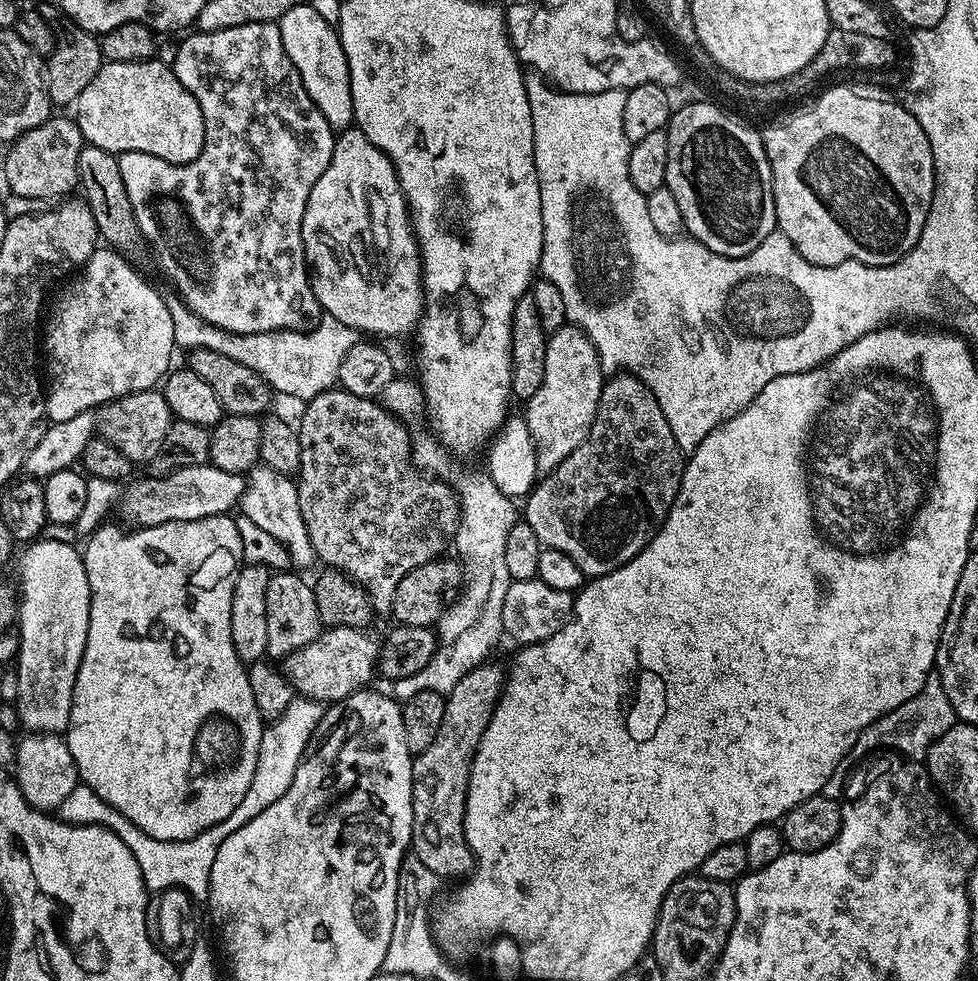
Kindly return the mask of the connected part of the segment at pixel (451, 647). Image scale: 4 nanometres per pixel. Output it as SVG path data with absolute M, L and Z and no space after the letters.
M393 378L382 390L378 403L390 414L403 421L408 430L412 461L419 472L424 472L452 487L460 502L460 525L456 527L454 544L464 551L462 564L466 569L466 583L462 594L444 609L444 613L434 625L436 649L434 658L426 662L418 674L402 678L391 685L390 692L397 701L403 702L414 698L414 694L438 692L447 694L470 674L479 664L485 663L496 648L496 636L504 636L502 626L502 602L506 590L510 590L512 579L506 567L506 537L510 526L518 522L518 504L511 496L500 492L498 486L487 475L479 476L460 464L455 464L453 453L449 452L430 429L430 416L426 411L424 392L415 379L400 380Z

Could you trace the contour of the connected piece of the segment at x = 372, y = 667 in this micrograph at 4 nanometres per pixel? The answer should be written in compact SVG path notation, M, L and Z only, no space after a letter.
M324 628L310 646L302 646L302 650L294 650L294 654L283 657L282 671L284 677L296 688L299 695L316 700L319 704L331 706L339 700L345 700L350 694L367 689L376 672L378 655L377 641L368 637L367 631L358 628Z

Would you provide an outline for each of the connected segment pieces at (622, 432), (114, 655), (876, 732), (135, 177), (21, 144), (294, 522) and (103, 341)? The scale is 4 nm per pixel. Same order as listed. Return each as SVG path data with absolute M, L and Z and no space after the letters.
M631 374L613 375L605 383L596 417L582 446L528 492L522 504L523 523L538 534L543 547L562 550L574 558L585 577L605 576L637 556L663 526L678 494L685 463L670 424L644 381Z
M231 515L198 518L190 522L166 522L149 528L124 530L128 532L112 532L110 524L108 522L101 524L91 536L87 537L85 544L88 545L83 545L82 548L86 578L90 582L90 630L86 638L86 650L82 654L82 662L78 666L78 678L74 682L74 702L70 710L70 722L68 723L66 739L70 746L70 754L74 754L79 779L86 786L90 786L90 790L94 790L94 794L98 794L98 798L107 800L110 806L114 806L114 810L118 810L126 818L130 818L130 822L134 822L134 826L138 826L138 830L150 834L150 838L189 840L200 832L205 832L210 826L222 822L222 818L230 818L230 814L234 814L234 810L238 810L238 802L242 802L242 798L246 798L246 790L250 790L250 778L254 778L254 770L258 762L258 746L262 742L262 734L266 727L265 721L261 720L258 714L258 706L254 706L254 693L250 690L247 667L244 661L238 658L238 654L234 650L234 642L230 638L230 602L234 594L234 582L238 578L242 567L242 540L239 537L235 519Z
M933 674L910 698L910 702L902 702L894 710L890 710L882 718L878 718L866 730L858 733L854 746L850 749L851 759L860 760L867 752L872 752L875 748L893 748L896 752L905 752L905 757L920 758L927 753L928 748L946 730L950 730L953 724L957 723L956 712L950 706L950 698L946 698L946 690L942 686L939 675Z
M250 22L242 26L230 26L226 30L214 30L213 32L193 31L193 36L188 36L180 44L180 49L176 52L176 57L170 60L170 67L173 74L178 78L178 82L182 82L182 86L186 86L186 90L190 90L190 94L194 94L194 98L198 102L198 106L202 110L202 118L204 119L204 145L202 146L202 154L198 154L198 158L194 158L194 162L189 164L171 164L162 158L154 158L154 154L138 154L137 152L122 152L118 156L118 170L122 170L122 182L126 182L126 194L130 194L130 206L134 206L134 218L140 227L140 235L152 247L152 252L156 255L156 260L160 263L162 271L168 275L170 283L176 287L179 299L190 309L193 314L200 320L206 321L208 324L220 328L224 332L235 332L238 336L249 336L250 334L262 334L263 332L281 332L282 330L290 330L291 332L308 332L322 318L322 309L316 300L316 295L312 289L312 282L308 270L308 261L304 259L304 243L302 242L302 214L306 214L306 202L310 198L310 190L314 186L314 182L318 182L318 178L322 178L322 174L326 170L326 166L332 157L332 151L336 145L336 136L333 128L328 125L326 118L322 118L322 110L318 110L318 106L312 104L310 94L306 90L306 86L302 82L302 78L298 74L298 70L294 66L294 62L290 62L290 58L286 54L286 50L282 46L282 34L280 33L280 25L276 22Z
M53 115L37 128L22 133L11 141L9 148L12 149L4 156L4 180L9 190L24 200L56 202L67 197L71 193L68 191L80 183L78 154L82 154L85 143L80 127L71 115Z
M257 463L246 473L244 493L238 505L239 515L250 518L259 530L264 530L279 542L289 554L291 563L297 569L308 568L317 563L314 546L306 534L306 522L302 522L302 510L298 510L298 490L296 480L286 474L278 474L270 466Z
M107 246L97 247L82 269L84 280L66 289L57 298L52 313L47 313L48 329L42 332L42 348L49 352L56 377L46 388L44 414L53 424L66 422L74 414L99 410L111 400L155 389L173 367L172 352L177 346L169 301L164 301L124 260L121 253Z

